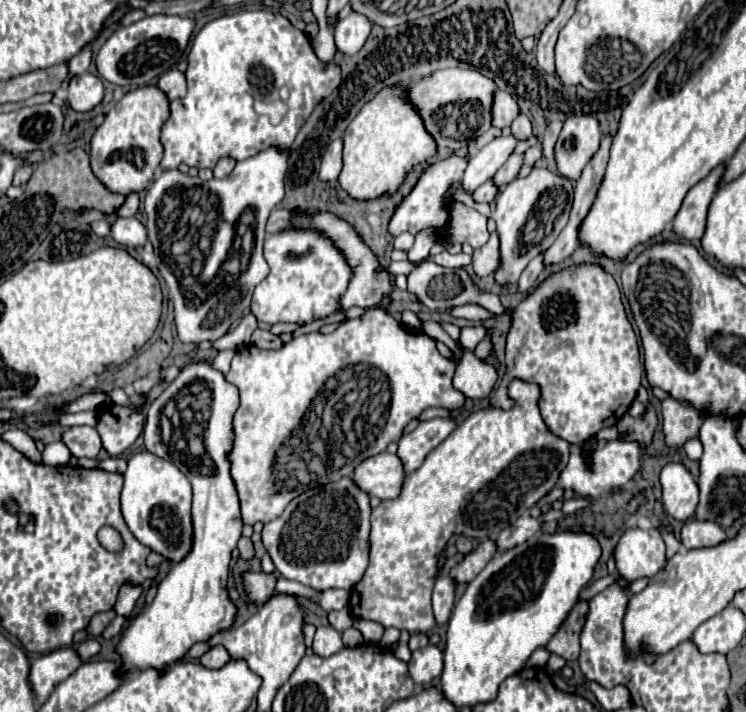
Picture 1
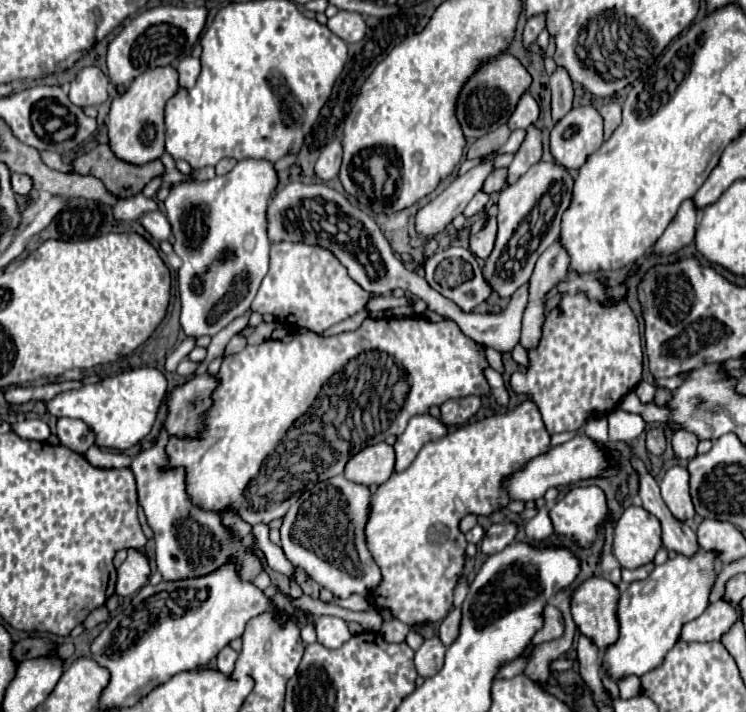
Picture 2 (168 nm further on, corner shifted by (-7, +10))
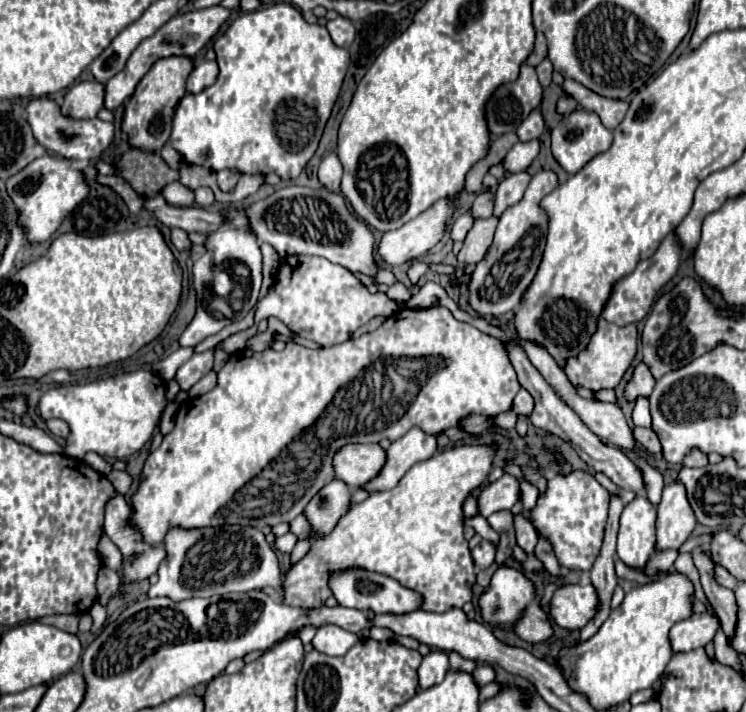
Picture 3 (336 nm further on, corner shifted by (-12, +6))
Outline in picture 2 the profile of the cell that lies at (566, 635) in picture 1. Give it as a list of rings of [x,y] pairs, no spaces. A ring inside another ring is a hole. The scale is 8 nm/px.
[[[547,604],[543,610],[543,628],[535,632],[535,638],[531,640],[531,644],[551,642],[561,636],[563,636],[563,616],[559,608],[555,608],[553,604]]]

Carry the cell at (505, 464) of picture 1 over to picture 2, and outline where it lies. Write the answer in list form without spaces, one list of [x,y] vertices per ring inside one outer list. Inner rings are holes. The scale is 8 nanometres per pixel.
[[[527,400],[507,414],[497,414],[493,418],[449,430],[441,440],[427,442],[407,470],[391,474],[391,478],[371,496],[371,514],[365,526],[367,548],[383,574],[383,582],[373,590],[375,606],[391,608],[393,616],[409,626],[441,622],[453,608],[455,586],[465,574],[467,541],[459,529],[459,520],[465,514],[485,516],[503,510],[511,500],[505,494],[501,480],[549,448],[549,432],[543,426],[541,414],[537,406]]]

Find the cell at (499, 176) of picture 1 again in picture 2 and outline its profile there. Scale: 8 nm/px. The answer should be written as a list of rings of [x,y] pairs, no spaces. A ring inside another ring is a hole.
[[[505,168],[491,172],[491,174],[487,176],[487,180],[485,180],[485,184],[483,184],[481,190],[483,190],[485,194],[495,194],[495,192],[499,192],[499,190],[505,186],[505,176],[507,176]]]

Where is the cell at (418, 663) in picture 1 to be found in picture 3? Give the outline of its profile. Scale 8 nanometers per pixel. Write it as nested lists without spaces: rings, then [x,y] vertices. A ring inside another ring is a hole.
[[[430,650],[430,654],[422,658],[422,664],[418,668],[420,688],[430,688],[436,682],[442,682],[448,668],[448,654],[444,650]]]

